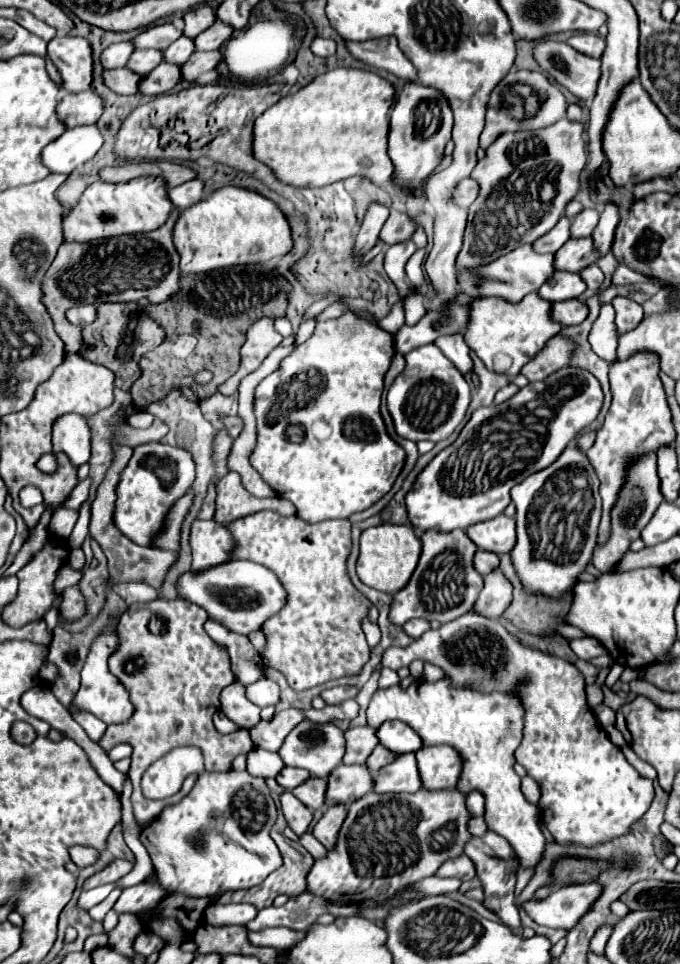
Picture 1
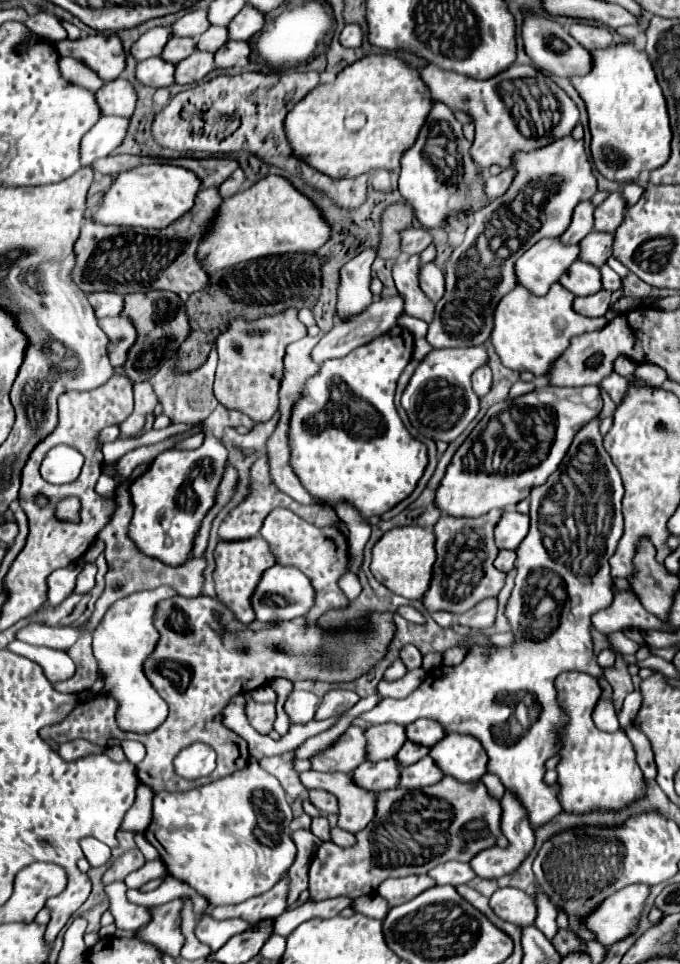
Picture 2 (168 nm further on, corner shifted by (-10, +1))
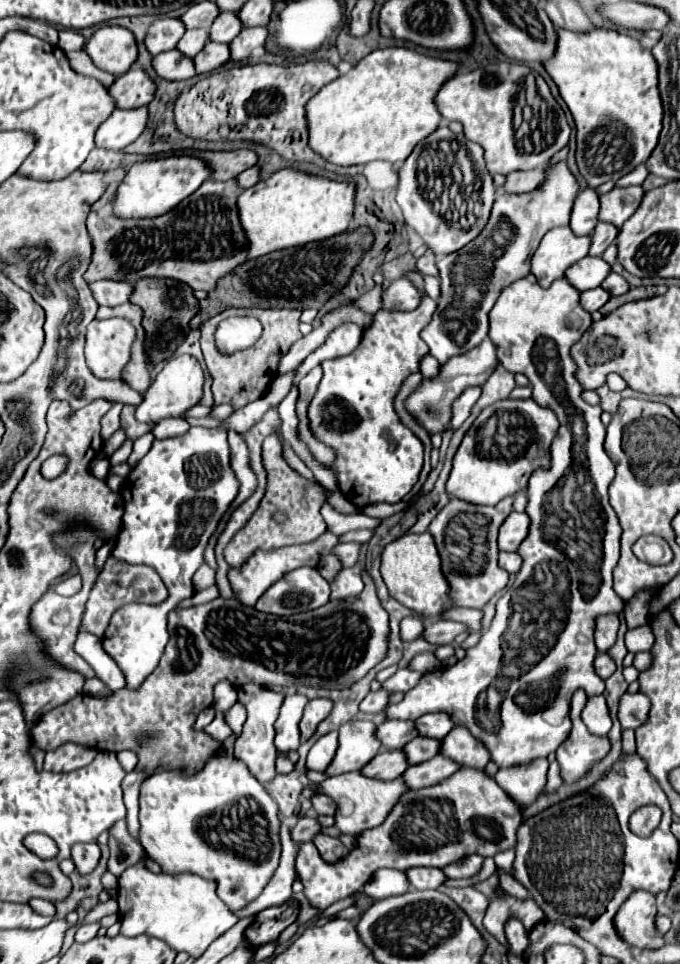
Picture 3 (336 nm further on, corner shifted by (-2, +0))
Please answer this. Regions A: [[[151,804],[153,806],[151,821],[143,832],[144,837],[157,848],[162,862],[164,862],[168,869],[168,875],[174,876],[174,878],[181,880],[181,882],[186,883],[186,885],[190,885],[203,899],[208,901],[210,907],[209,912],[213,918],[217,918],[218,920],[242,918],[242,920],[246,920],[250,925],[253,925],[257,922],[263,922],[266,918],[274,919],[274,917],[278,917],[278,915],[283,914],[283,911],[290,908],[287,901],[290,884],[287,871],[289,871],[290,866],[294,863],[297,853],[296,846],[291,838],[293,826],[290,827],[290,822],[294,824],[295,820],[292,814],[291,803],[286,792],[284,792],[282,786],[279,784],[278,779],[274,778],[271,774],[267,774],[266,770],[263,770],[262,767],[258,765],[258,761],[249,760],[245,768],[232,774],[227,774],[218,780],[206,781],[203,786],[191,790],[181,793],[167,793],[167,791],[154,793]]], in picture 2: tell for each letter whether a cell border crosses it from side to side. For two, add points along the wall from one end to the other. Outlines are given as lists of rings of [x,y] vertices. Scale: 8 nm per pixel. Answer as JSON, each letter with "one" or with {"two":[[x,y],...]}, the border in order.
{"A":{"two":[[286,873],[263,893],[238,903],[212,906],[210,908]]}}

